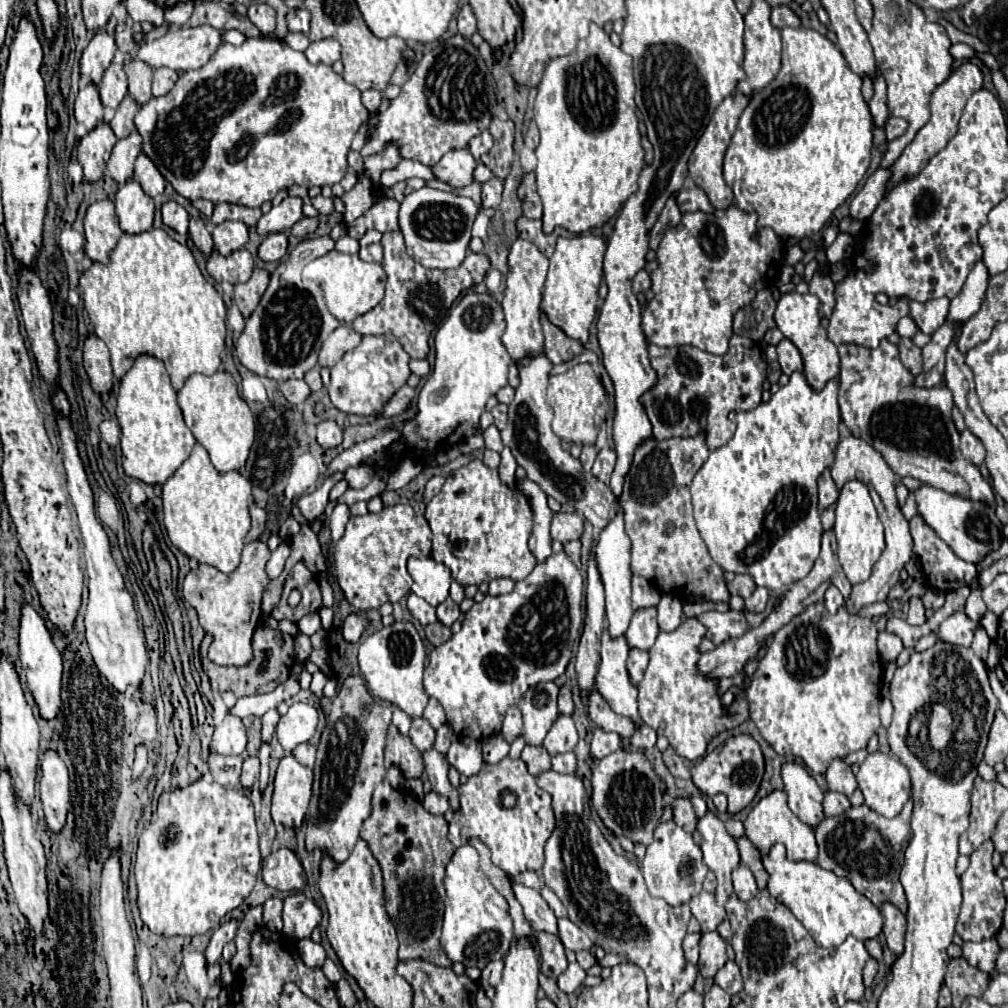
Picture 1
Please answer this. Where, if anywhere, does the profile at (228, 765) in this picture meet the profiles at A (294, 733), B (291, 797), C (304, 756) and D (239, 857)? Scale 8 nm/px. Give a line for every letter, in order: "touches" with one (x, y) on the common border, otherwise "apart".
A: apart
B: apart
C: apart
D: touches (215, 780)

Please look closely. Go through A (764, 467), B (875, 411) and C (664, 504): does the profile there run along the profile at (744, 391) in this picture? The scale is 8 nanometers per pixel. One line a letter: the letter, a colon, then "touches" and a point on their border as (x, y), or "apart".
A: touches (735, 424)
B: apart
C: touches (686, 437)

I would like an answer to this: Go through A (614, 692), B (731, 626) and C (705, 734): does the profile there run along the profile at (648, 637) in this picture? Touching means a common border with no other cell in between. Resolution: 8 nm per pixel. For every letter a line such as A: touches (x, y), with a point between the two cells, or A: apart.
A: touches (626, 643)
B: apart
C: touches (654, 642)

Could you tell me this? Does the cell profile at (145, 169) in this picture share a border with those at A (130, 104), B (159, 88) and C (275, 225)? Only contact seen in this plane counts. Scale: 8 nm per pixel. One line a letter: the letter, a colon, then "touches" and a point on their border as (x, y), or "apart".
A: apart
B: apart
C: apart

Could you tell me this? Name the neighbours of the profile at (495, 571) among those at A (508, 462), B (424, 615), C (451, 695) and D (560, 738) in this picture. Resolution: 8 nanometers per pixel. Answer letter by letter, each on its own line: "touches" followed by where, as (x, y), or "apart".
A: touches (504, 482)
B: apart
C: touches (527, 574)
D: apart

